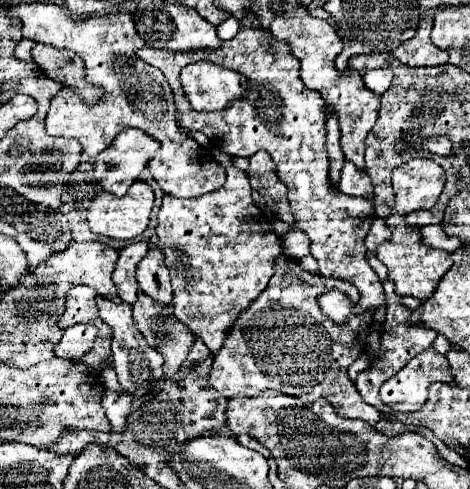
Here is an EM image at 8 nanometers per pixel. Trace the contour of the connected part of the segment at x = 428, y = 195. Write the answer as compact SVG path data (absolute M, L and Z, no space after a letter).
M413 158L407 164L393 170L393 192L395 192L395 210L419 210L433 208L433 200L439 198L445 184L445 172L439 164L429 158Z

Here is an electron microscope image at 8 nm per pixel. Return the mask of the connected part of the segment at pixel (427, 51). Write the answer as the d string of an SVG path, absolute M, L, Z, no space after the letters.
M423 18L419 22L417 34L403 42L399 48L395 48L391 54L395 58L399 58L403 64L407 66L439 66L439 64L447 64L447 50L437 48L431 42L431 28L433 28L433 20L431 18Z

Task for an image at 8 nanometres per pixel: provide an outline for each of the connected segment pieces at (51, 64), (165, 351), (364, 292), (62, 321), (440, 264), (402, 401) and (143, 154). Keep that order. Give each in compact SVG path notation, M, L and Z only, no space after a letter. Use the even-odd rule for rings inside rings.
M35 44L33 58L39 64L39 68L53 80L61 84L71 84L79 88L79 94L85 102L95 102L101 96L99 88L89 86L83 80L83 60L69 50L59 50L55 46L47 44Z
M143 292L137 294L137 302L133 304L133 320L135 320L135 326L137 326L139 332L143 332L147 344L163 354L163 358L165 358L163 372L165 372L165 378L171 378L179 370L179 366L183 364L183 360L187 358L187 352L189 352L191 344L195 342L195 336L173 314L167 314L167 312L173 312L173 308L171 306L161 306L161 304L153 302Z
M249 14L249 20L241 24L239 34L233 40L223 42L217 50L179 54L145 46L137 52L137 56L151 66L157 66L165 74L167 82L173 88L183 128L203 132L215 148L223 150L229 156L249 158L259 150L271 154L271 160L275 162L275 172L279 180L287 186L289 208L295 216L293 226L303 230L311 240L311 254L319 262L317 274L351 282L361 294L361 312L369 308L377 310L385 304L383 286L375 270L369 266L367 248L363 246L363 240L375 220L375 206L371 198L345 196L343 192L339 192L339 188L333 186L329 178L329 160L325 148L327 104L323 102L323 96L319 92L309 90L303 84L303 80L299 78L299 60L295 60L295 56L287 48L289 46L285 42L275 40L273 34L267 28L261 28L257 18ZM199 60L209 60L223 68L239 70L251 80L251 92L245 98L233 102L223 112L195 112L187 102L187 96L183 94L179 72L183 66Z
M75 286L69 290L65 302L67 308L63 312L63 316L59 318L57 326L71 326L77 322L87 322L93 324L101 334L109 332L109 328L101 322L99 314L97 314L97 306L95 306L95 290L91 286Z
M391 216L391 218L385 220L385 224L391 228L393 238L379 246L377 258L389 268L389 280L395 284L395 292L399 296L415 296L419 300L431 298L431 294L439 286L439 280L445 276L445 272L453 264L451 254L447 250L423 246L417 228L407 226L401 216Z
M433 348L417 354L415 358L411 358L411 362L399 370L393 378L389 378L383 386L381 386L381 400L391 406L397 412L415 412L425 404L425 390L431 382L451 382L451 370L449 370L449 362L443 354L435 352Z
M127 128L123 130L113 144L103 150L97 160L95 160L95 180L103 186L103 190L115 194L115 196L123 196L127 192L127 188L139 178L141 170L149 164L149 160L155 156L155 152L159 150L159 142L155 142L149 134L143 134L143 130L135 130L135 128Z

